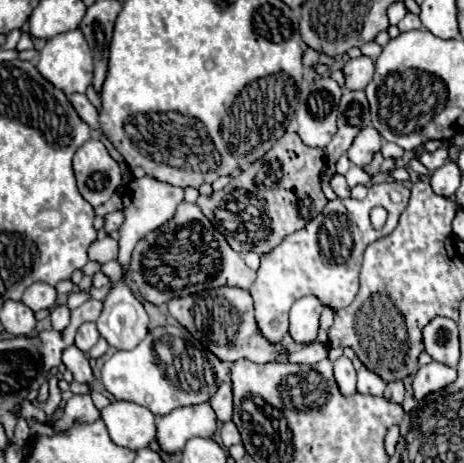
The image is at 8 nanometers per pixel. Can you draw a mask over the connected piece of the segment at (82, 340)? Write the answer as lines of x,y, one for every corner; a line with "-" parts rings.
87,322
87,324
81,324
81,328
77,330
77,336
75,336
75,346
81,350
81,352
89,352
97,340
99,340
99,330
93,322

